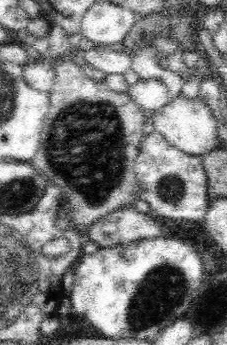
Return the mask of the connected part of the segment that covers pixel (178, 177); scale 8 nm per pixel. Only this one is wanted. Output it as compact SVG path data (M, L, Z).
M154 130L142 138L140 152L134 162L134 172L140 184L140 200L146 200L150 206L150 218L162 218L172 222L204 222L210 198L208 198L208 174L202 156L190 156Z

